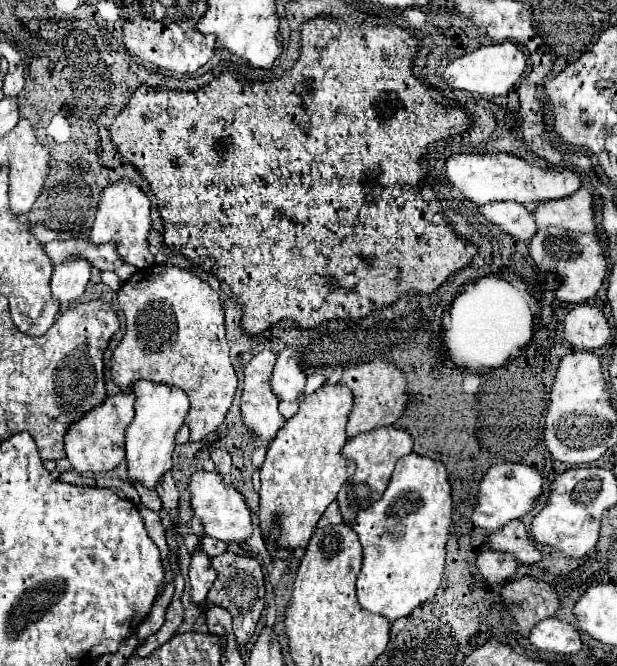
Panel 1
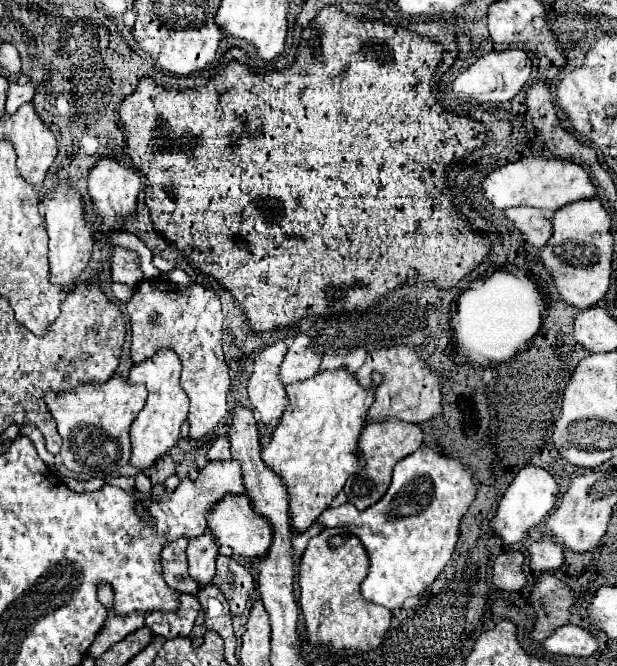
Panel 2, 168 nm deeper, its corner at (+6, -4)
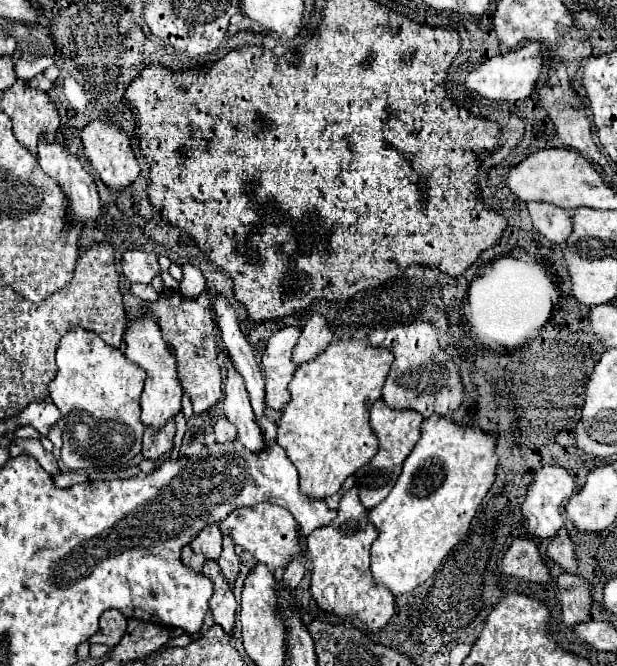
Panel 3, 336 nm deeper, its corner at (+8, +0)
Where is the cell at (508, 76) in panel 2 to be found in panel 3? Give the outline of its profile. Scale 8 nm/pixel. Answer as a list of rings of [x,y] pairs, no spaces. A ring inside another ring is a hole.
[[[526,42],[526,46],[522,46],[516,52],[508,52],[504,56],[494,56],[490,60],[486,60],[484,64],[480,64],[474,72],[470,72],[468,76],[468,88],[472,91],[480,92],[480,95],[490,100],[522,100],[522,98],[530,98],[536,82],[542,74],[542,44],[538,42]]]

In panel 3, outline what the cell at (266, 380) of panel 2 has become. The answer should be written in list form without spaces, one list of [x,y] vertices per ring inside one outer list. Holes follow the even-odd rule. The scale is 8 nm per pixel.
[[[288,326],[274,332],[268,340],[268,346],[262,356],[264,378],[266,378],[266,406],[282,410],[288,400],[288,382],[294,376],[296,364],[292,362],[292,350],[300,338],[300,328]]]

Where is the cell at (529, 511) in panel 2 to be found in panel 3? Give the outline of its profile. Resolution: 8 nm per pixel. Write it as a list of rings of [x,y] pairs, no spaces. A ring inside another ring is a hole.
[[[544,466],[536,472],[534,484],[530,486],[526,500],[522,504],[522,514],[526,518],[528,534],[536,538],[554,538],[556,532],[564,526],[564,506],[576,488],[574,478],[562,466]]]

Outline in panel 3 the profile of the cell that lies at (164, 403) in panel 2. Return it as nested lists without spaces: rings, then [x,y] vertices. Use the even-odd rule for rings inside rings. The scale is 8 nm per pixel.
[[[138,316],[134,320],[128,320],[126,326],[128,328],[124,332],[124,344],[126,344],[124,354],[134,364],[140,364],[148,374],[148,378],[144,382],[144,390],[142,390],[142,422],[144,422],[144,426],[162,428],[182,408],[182,404],[180,404],[182,386],[180,386],[178,374],[176,374],[176,360],[174,360],[172,348],[162,338],[160,326],[158,326],[156,318],[152,318],[152,316]]]

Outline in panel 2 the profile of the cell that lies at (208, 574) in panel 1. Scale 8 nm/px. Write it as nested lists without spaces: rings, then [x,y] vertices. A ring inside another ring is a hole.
[[[210,532],[188,540],[188,564],[190,564],[188,572],[200,584],[200,588],[210,584],[216,570],[214,568],[216,556],[218,546],[214,544],[214,536],[210,536]]]

